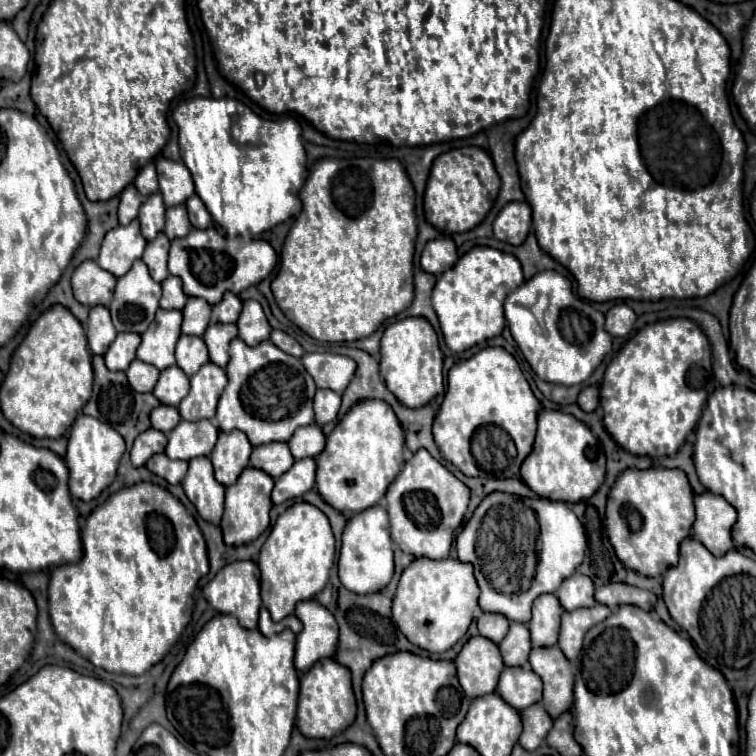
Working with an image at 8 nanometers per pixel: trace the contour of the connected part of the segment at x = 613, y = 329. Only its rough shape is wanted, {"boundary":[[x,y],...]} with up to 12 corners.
{"boundary":[[614,304],[606,314],[604,330],[626,336],[636,314],[626,304]]}

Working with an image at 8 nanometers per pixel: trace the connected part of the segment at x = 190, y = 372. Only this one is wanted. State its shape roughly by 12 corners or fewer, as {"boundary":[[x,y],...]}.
{"boundary":[[180,336],[176,364],[194,376],[208,362],[208,350],[198,336]]}

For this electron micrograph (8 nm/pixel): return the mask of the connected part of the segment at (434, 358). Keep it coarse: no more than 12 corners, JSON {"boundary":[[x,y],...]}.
{"boundary":[[428,320],[392,322],[380,374],[406,408],[444,392],[442,352]]}

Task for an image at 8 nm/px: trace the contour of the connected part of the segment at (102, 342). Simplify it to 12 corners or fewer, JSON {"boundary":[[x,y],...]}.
{"boundary":[[92,308],[86,338],[92,354],[104,356],[116,338],[108,308]]}

